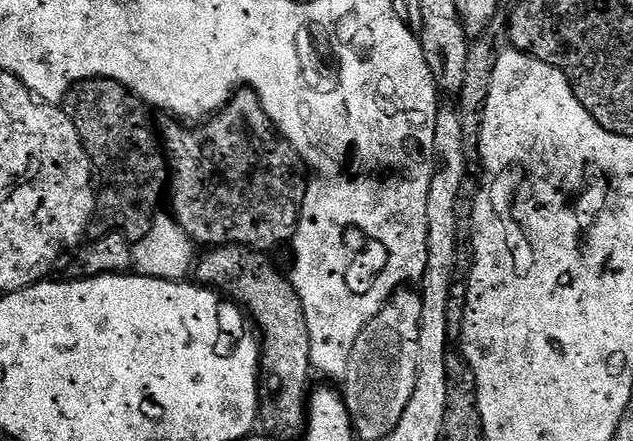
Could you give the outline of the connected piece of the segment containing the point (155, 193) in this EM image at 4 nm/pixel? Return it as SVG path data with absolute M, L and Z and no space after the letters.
M82 80L73 84L66 97L66 111L84 143L86 154L92 163L95 183L98 185L98 216L108 220L108 228L129 238L150 234L152 222L158 215L156 207L160 195L165 195L168 169L161 141L154 128L148 125L148 112L144 101L135 96L130 89L113 80Z

